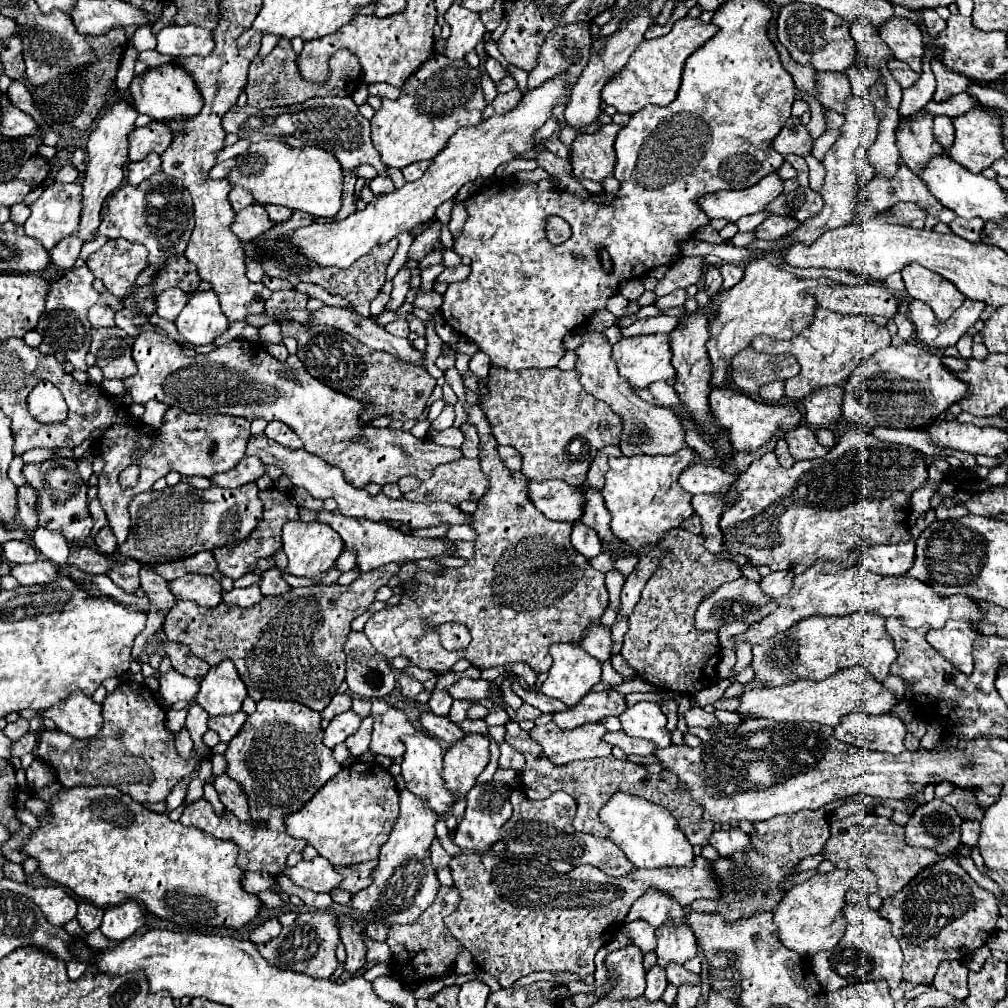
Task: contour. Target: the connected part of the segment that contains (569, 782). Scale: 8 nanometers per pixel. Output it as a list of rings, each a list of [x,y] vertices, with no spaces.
[[[510,720],[506,724],[506,742],[510,746],[518,748],[524,754],[524,758],[526,758],[526,766],[522,770],[520,782],[522,782],[522,788],[524,788],[524,792],[526,792],[526,796],[530,800],[548,798],[552,792],[563,790],[576,800],[576,804],[579,807],[583,806],[583,810],[576,810],[573,819],[573,827],[577,831],[594,834],[594,836],[600,836],[600,838],[608,838],[608,828],[604,828],[604,824],[600,822],[598,812],[600,812],[604,802],[614,792],[628,792],[628,794],[646,798],[646,800],[650,800],[654,804],[660,804],[668,812],[672,812],[672,816],[676,818],[680,830],[684,832],[684,836],[688,838],[690,844],[706,846],[710,842],[714,824],[712,822],[706,822],[706,824],[700,822],[700,816],[702,816],[700,806],[684,790],[678,788],[678,778],[674,774],[670,774],[668,770],[662,770],[658,774],[650,774],[644,766],[632,764],[628,760],[616,760],[614,756],[604,756],[604,758],[594,758],[594,760],[584,760],[584,762],[572,762],[572,764],[556,766],[554,762],[550,762],[542,754],[540,746],[528,736],[528,732],[524,732],[518,726],[516,720]]]

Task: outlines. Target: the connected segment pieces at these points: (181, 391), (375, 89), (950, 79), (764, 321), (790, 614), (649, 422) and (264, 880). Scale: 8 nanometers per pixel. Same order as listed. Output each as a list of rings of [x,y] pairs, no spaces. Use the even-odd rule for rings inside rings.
[[[142,332],[132,350],[138,372],[122,380],[126,396],[136,404],[148,400],[164,402],[166,406],[182,406],[192,414],[232,414],[252,422],[254,416],[282,420],[304,442],[310,454],[340,468],[348,484],[364,488],[370,482],[380,486],[398,482],[404,476],[428,480],[436,466],[462,458],[460,448],[440,446],[432,440],[416,438],[396,428],[376,428],[360,420],[362,402],[340,394],[314,376],[310,376],[298,356],[288,356],[286,362],[274,360],[256,342],[232,340],[226,346],[208,354],[184,356],[178,344],[158,332]]]
[[[370,84],[368,90],[370,90],[370,96],[390,98],[390,100],[396,100],[400,96],[400,88],[392,86],[392,84]]]
[[[932,60],[932,72],[936,76],[936,92],[934,92],[934,102],[944,102],[960,92],[966,92],[966,88],[972,84],[970,78],[964,78],[962,74],[952,72],[946,68],[940,60]]]
[[[758,258],[744,268],[744,278],[736,286],[716,294],[712,300],[712,304],[716,306],[716,314],[708,322],[710,340],[706,342],[708,356],[712,362],[710,386],[718,388],[726,382],[732,358],[744,348],[748,348],[756,336],[790,340],[792,336],[798,336],[804,328],[808,328],[814,318],[816,300],[812,298],[812,294],[806,294],[806,290],[816,284],[836,284],[836,282],[830,278],[818,280],[796,278],[792,272],[782,270],[778,264],[770,264],[768,260]]]
[[[822,558],[816,560],[812,566],[808,566],[806,572],[794,576],[792,590],[774,602],[778,604],[778,608],[772,614],[768,614],[768,618],[752,624],[746,632],[732,638],[734,650],[740,642],[748,642],[750,646],[766,642],[778,632],[788,630],[792,628],[792,624],[810,616],[848,616],[848,614],[866,610],[884,618],[888,616],[900,618],[910,628],[920,628],[920,626],[942,628],[948,622],[948,618],[964,620],[972,624],[982,620],[982,610],[976,606],[974,600],[970,600],[964,594],[942,598],[928,584],[914,580],[910,576],[878,576],[864,570],[862,566],[842,568],[840,564],[832,560],[822,560]]]
[[[586,332],[582,336],[582,344],[576,348],[578,360],[576,370],[580,372],[580,384],[588,394],[594,398],[606,402],[614,414],[622,420],[622,434],[620,434],[620,450],[624,456],[636,456],[636,454],[674,454],[682,448],[688,448],[686,444],[686,428],[682,426],[680,418],[664,406],[654,406],[640,396],[634,394],[634,388],[626,378],[622,378],[616,370],[616,364],[610,354],[612,346],[608,338],[602,332]]]
[[[244,872],[244,890],[250,894],[258,894],[258,892],[268,892],[274,888],[278,878],[272,878],[272,874],[264,874],[264,872]]]

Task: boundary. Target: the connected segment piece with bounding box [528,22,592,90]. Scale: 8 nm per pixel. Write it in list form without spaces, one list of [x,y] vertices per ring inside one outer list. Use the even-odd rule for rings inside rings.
[[[590,22],[568,24],[552,30],[540,50],[538,66],[528,74],[528,88],[532,90],[562,72],[580,76],[590,60],[590,38]]]

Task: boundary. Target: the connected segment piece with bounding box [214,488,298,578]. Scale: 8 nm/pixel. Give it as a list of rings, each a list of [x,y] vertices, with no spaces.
[[[268,488],[268,490],[260,490],[260,498],[264,502],[264,516],[258,522],[258,526],[252,530],[252,534],[248,538],[244,538],[242,542],[236,542],[236,544],[230,544],[230,546],[222,546],[222,548],[216,548],[214,550],[214,556],[218,558],[216,560],[218,562],[218,568],[228,578],[240,578],[240,576],[248,574],[256,566],[256,560],[258,558],[272,556],[282,546],[280,544],[282,524],[288,522],[288,520],[296,520],[298,518],[296,504],[294,504],[294,498],[290,494],[280,492],[276,488]]]

